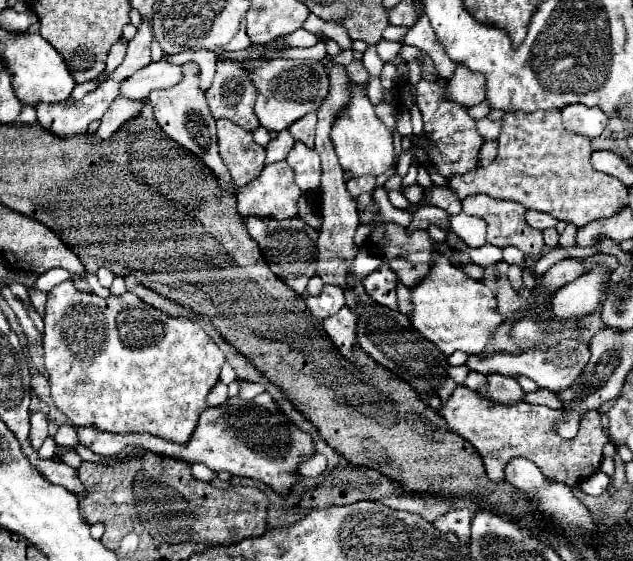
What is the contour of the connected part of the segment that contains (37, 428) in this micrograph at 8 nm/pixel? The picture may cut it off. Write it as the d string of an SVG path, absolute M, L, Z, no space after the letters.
M35 412L35 414L31 414L31 444L33 444L33 448L39 448L45 438L47 438L47 416L43 412Z

